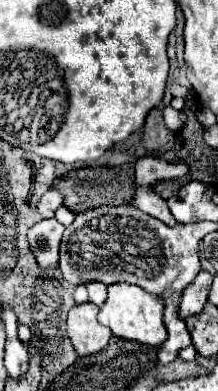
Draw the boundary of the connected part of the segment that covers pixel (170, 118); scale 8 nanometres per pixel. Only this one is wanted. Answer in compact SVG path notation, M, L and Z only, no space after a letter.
M167 106L167 108L163 110L163 118L165 118L165 126L167 126L169 130L179 130L179 128L183 126L181 120L179 120L179 112L173 110L171 106Z

